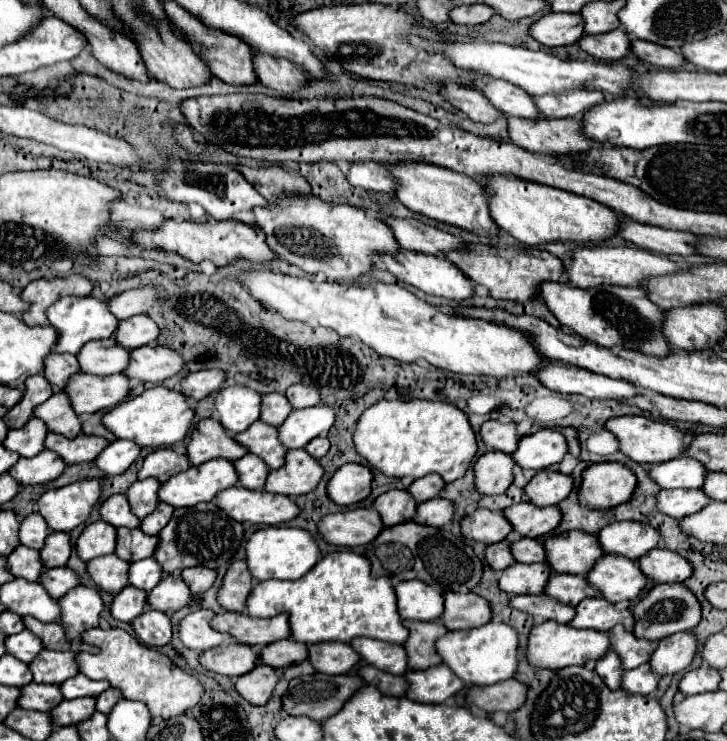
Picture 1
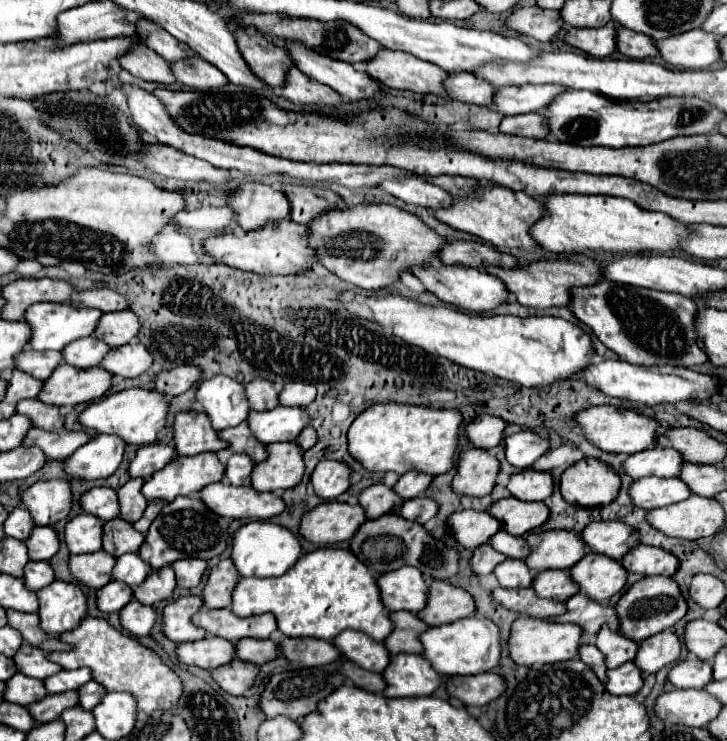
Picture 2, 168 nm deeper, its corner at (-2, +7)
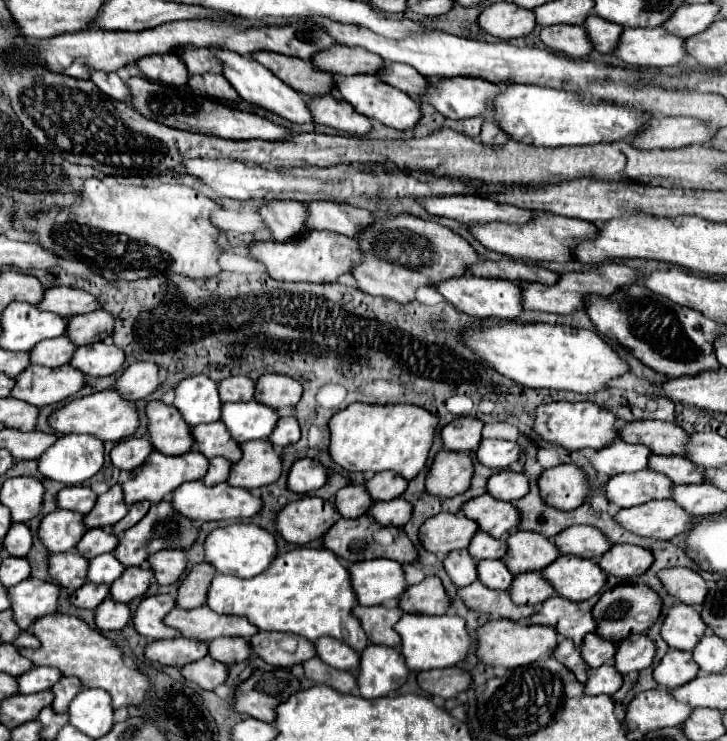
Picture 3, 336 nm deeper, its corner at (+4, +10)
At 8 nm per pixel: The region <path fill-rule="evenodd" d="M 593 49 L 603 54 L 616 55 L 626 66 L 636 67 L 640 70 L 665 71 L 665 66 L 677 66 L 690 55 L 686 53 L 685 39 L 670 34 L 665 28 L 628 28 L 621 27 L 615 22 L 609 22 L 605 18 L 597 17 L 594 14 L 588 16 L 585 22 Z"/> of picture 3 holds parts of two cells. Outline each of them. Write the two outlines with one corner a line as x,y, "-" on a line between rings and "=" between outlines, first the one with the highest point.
595,13
588,16
584,26
593,44
593,49
599,53
614,55
624,27
615,22
609,22
605,18
597,17
=
624,27
614,55
626,66
640,70
665,71
665,66
677,66
690,55
686,53
685,39
670,34
665,28

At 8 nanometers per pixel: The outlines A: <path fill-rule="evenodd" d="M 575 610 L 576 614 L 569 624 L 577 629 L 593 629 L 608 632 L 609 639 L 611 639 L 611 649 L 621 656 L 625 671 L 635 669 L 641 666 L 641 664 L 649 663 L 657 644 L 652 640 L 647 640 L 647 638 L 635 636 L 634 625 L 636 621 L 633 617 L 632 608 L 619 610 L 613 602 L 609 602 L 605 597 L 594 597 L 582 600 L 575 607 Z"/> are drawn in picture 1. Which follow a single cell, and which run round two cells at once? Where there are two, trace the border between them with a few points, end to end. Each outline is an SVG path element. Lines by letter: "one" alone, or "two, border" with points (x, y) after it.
A: two, border (633, 631), (628, 630), (621, 623), (617, 623), (608, 632)

